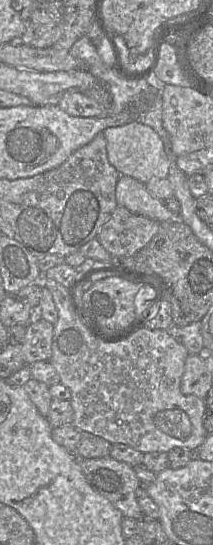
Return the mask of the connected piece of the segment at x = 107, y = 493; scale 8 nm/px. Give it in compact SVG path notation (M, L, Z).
M110 456L78 458L78 465L91 487L107 498L124 517L144 517L138 503L143 487L132 466Z

